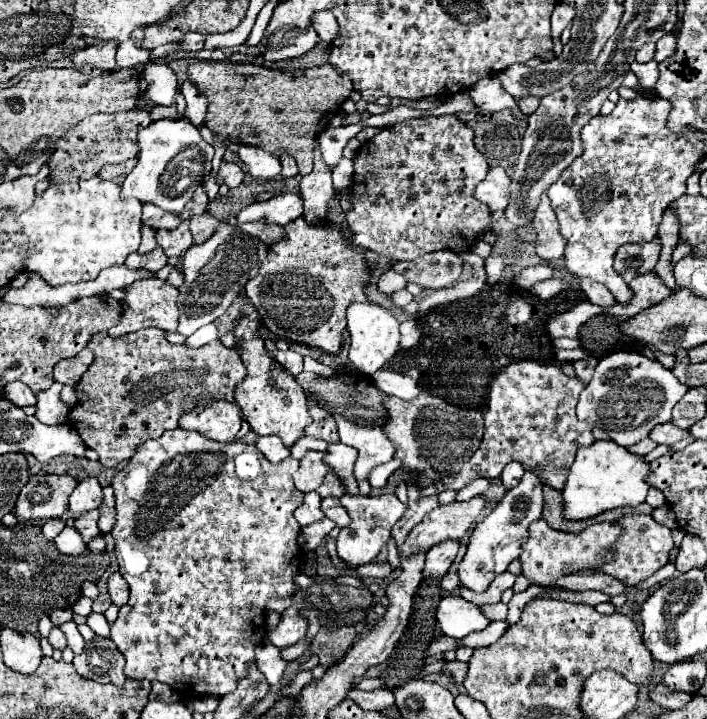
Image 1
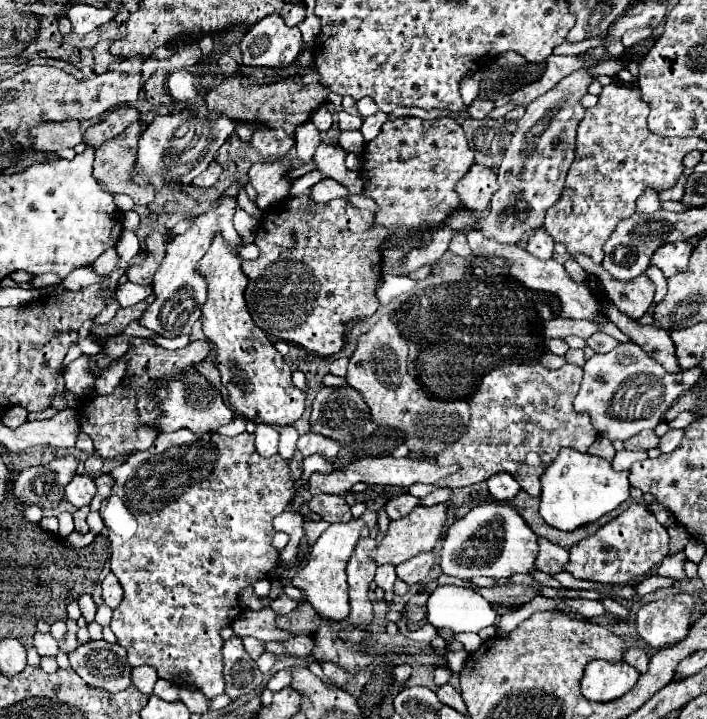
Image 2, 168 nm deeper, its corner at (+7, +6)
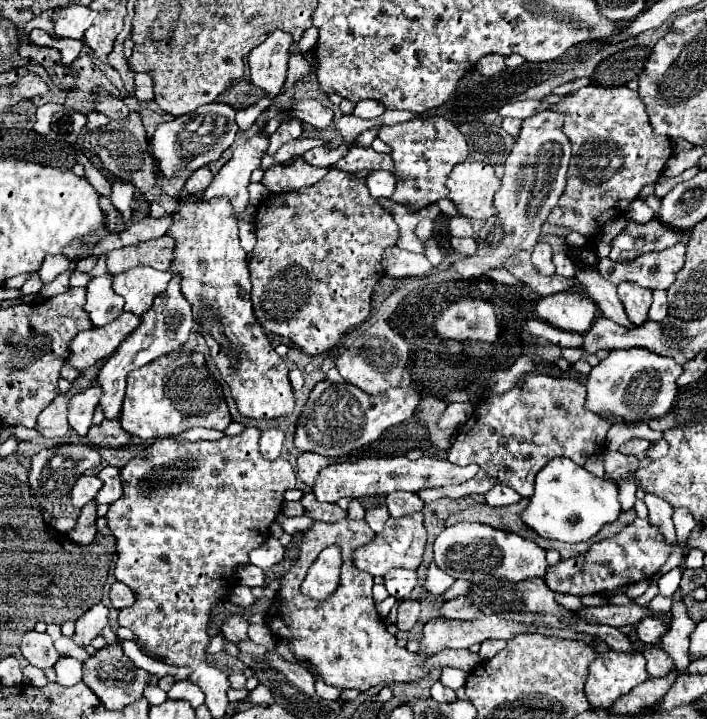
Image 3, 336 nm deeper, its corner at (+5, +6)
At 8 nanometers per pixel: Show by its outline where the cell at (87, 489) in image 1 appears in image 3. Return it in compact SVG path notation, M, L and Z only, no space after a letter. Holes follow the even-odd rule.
M81 476L71 488L71 504L83 508L87 502L91 502L97 496L101 486L103 482L97 476Z

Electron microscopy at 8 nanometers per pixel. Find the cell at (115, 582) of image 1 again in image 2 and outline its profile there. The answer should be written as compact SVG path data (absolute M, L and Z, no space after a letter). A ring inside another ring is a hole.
M107 574L107 578L103 580L101 588L103 588L103 600L105 600L105 604L109 608L117 608L121 598L123 598L123 588L121 588L119 580L115 578L115 574Z

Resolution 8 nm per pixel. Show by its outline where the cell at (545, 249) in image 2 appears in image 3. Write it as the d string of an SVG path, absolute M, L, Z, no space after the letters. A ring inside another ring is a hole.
M543 242L535 244L531 262L533 262L533 266L537 268L537 272L543 274L543 276L553 276L553 274L555 274L555 266L553 266L553 262L551 262L551 254L553 254L553 252L551 252L551 246L549 246L549 244L543 244Z

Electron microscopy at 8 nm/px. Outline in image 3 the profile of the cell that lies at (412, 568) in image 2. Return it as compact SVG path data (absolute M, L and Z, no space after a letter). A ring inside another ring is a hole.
M395 568L395 570L389 570L383 578L385 582L385 588L387 592L397 598L397 600L403 600L403 598L409 598L409 594L413 592L413 588L417 586L417 572L415 570L405 570L405 568Z

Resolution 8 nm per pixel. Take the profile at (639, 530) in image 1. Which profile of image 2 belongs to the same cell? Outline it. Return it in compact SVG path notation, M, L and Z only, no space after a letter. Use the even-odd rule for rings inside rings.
M631 504L623 514L601 526L593 536L575 544L569 552L571 558L565 564L565 570L571 572L575 578L629 584L643 578L669 554L669 534L665 526L661 526L657 518L649 512L647 506Z

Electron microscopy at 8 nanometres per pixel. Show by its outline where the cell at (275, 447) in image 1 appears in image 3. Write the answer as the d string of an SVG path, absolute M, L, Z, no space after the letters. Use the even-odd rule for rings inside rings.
M271 428L271 430L265 430L261 440L259 440L259 448L261 448L261 454L269 460L275 460L281 456L281 448L283 448L283 440L285 440L285 434L283 430L277 430L277 428Z

